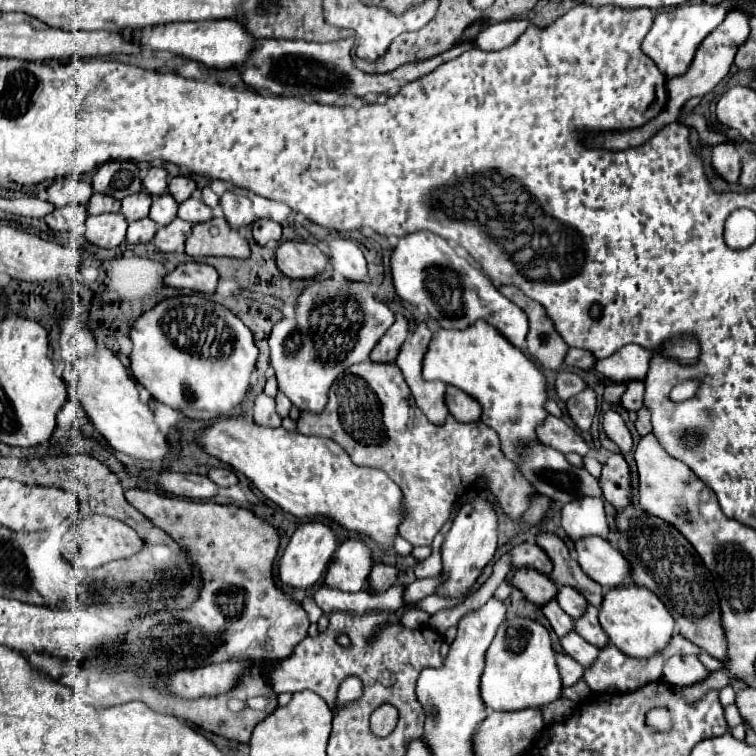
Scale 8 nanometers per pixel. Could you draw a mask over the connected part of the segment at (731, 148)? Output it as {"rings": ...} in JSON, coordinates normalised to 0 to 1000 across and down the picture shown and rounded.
{"rings":[[[960,187],[960,192],[947,192],[942,205],[942,218],[950,226],[955,237],[963,242],[974,242],[979,234],[979,200],[968,187]]]}

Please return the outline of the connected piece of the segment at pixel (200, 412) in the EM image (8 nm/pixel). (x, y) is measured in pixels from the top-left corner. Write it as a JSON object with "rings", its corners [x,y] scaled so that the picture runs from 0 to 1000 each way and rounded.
{"rings":[[[262,388],[214,396],[206,406],[190,411],[177,425],[172,448],[172,491],[177,501],[190,509],[204,528],[241,544],[254,554],[283,554],[317,536],[331,512],[331,493],[341,472],[341,462],[336,456],[331,435],[304,409],[275,396],[265,396]]]}

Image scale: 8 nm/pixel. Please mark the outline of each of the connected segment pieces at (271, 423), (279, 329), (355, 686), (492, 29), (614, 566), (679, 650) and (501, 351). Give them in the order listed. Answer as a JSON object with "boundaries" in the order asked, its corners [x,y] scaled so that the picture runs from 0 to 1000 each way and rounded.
{"boundaries":[[[[344,520],[339,525],[336,541],[333,541],[333,552],[339,554],[339,560],[352,562],[352,565],[370,565],[370,549],[365,546],[362,538],[362,528],[354,525],[352,520]]],[[[418,366],[392,396],[392,419],[370,422],[357,440],[357,480],[368,499],[368,515],[394,538],[410,544],[426,544],[434,530],[434,515],[442,501],[463,483],[484,478],[489,462],[521,427],[521,414],[503,401],[492,385],[489,372],[455,372],[455,366]]],[[[460,896],[452,906],[450,906],[450,914],[447,914],[447,930],[450,933],[458,933],[460,927],[468,927],[479,919],[479,903],[474,896]]],[[[675,25],[675,28],[667,28],[667,30],[648,33],[630,46],[627,62],[638,65],[638,67],[667,65],[667,62],[677,60],[688,49],[688,44],[696,41],[698,33],[701,33],[698,25]]],[[[772,710],[759,718],[762,739],[772,758],[796,774],[799,782],[833,769],[833,747],[817,726],[796,710]]],[[[894,837],[886,845],[886,853],[881,853],[881,858],[873,864],[878,872],[889,869],[889,866],[923,866],[926,856],[921,856],[918,851],[913,851],[910,845],[905,845],[899,837]]],[[[630,425],[616,435],[579,435],[569,448],[558,496],[563,504],[585,504],[590,509],[601,509],[635,530],[638,536],[638,557],[651,565],[664,583],[667,602],[685,615],[683,586],[688,581],[709,581],[709,562],[722,554],[722,504],[717,488],[688,467],[685,459],[675,456],[659,435],[646,430],[643,425]]]]}

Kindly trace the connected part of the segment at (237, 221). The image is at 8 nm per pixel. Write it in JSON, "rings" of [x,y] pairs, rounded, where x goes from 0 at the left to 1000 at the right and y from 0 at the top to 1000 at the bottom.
{"rings":[[[299,253],[291,261],[291,271],[294,271],[296,287],[299,287],[299,292],[304,295],[307,303],[317,303],[317,300],[331,298],[331,295],[339,292],[339,284],[336,284],[336,276],[333,276],[333,266],[328,261],[323,261],[323,258]]]}

